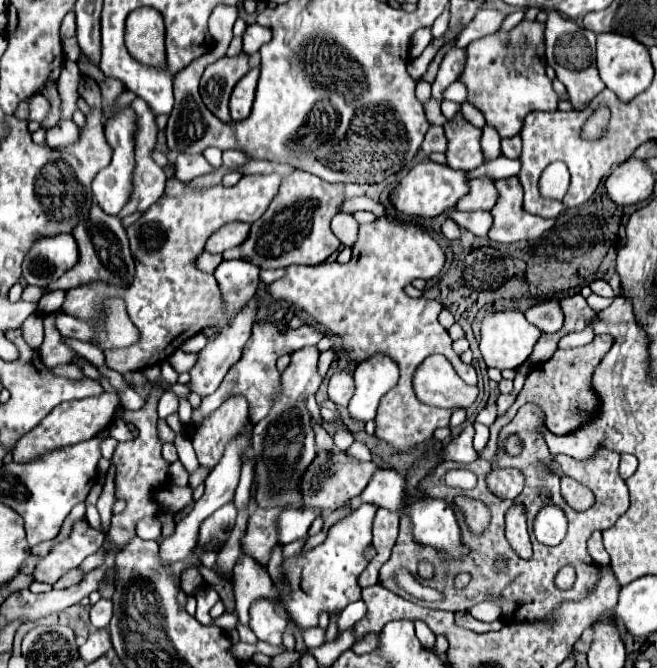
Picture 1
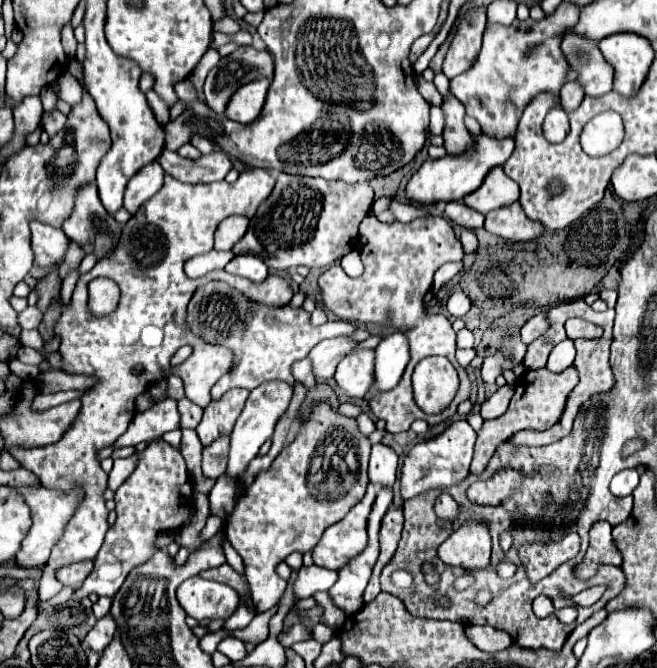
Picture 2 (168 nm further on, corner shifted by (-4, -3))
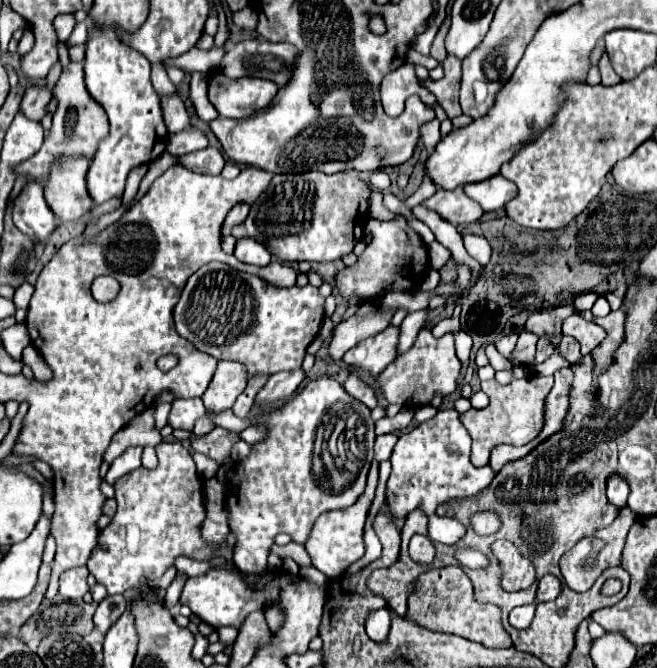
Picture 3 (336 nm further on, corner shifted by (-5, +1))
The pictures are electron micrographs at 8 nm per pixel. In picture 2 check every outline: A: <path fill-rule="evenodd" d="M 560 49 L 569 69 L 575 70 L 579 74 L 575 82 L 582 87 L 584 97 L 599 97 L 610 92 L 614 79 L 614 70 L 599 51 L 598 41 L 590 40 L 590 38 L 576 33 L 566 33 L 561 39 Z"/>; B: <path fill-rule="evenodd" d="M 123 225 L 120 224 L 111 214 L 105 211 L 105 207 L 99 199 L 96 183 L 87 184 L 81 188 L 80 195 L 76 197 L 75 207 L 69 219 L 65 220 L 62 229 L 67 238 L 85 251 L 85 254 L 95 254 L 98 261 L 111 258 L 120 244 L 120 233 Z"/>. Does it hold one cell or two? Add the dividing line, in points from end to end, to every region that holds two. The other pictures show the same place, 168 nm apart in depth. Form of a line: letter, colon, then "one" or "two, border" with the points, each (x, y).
A: one
B: one

